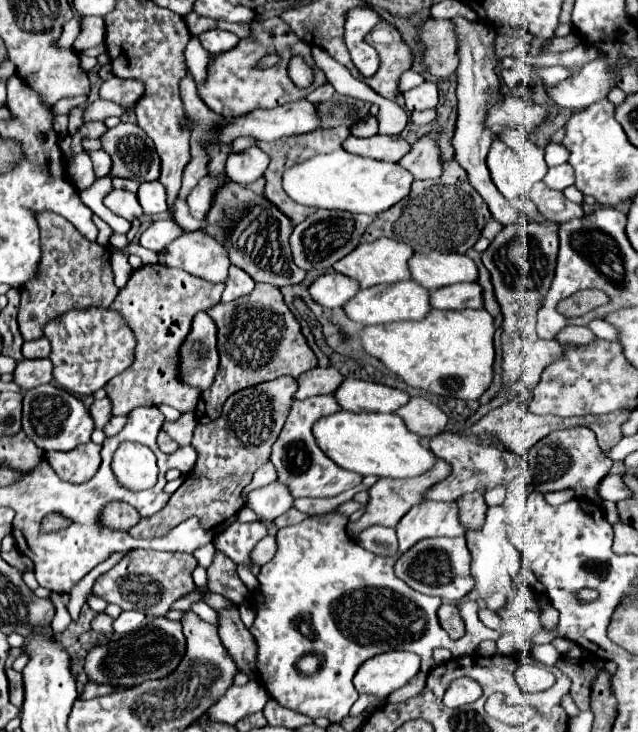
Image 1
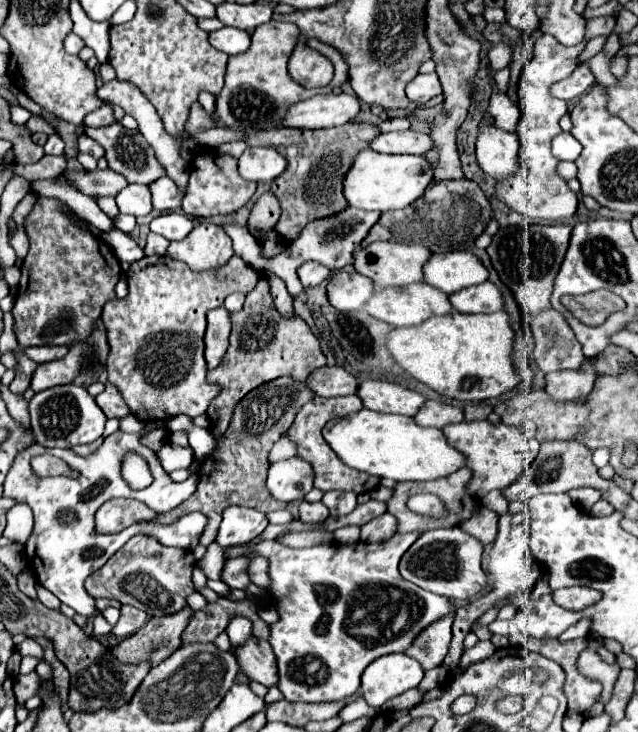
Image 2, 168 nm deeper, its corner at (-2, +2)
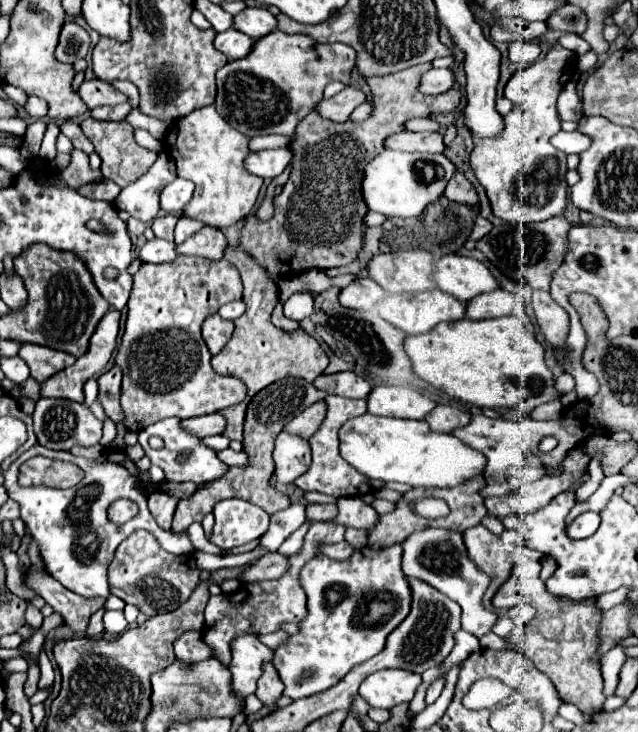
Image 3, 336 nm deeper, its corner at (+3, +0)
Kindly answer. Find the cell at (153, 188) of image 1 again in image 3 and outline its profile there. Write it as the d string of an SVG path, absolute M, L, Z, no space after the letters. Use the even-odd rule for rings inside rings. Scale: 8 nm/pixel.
M176 178L172 184L162 188L162 192L160 192L160 208L164 212L178 214L178 212L182 212L184 204L188 204L188 200L192 198L192 192L194 192L192 182Z

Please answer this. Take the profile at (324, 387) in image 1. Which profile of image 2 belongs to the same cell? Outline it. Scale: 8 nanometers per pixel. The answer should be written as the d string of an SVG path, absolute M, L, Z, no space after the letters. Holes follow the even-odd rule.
M321 366L313 370L307 378L307 384L317 396L325 398L355 394L359 388L359 380L341 366Z

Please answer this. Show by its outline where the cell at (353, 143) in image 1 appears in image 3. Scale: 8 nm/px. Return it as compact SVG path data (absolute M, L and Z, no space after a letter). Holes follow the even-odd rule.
M398 132L388 136L384 142L390 150L404 150L404 152L430 152L430 154L442 154L442 136L438 132Z

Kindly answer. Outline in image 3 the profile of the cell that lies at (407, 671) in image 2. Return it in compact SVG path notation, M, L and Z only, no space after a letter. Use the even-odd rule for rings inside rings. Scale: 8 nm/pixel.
M378 670L362 682L360 696L372 708L392 708L400 702L410 702L420 682L420 674L408 670Z

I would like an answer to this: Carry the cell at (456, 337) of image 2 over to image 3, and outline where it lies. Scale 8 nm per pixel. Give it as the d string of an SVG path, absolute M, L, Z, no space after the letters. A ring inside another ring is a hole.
M490 318L490 320L456 320L452 324L438 324L432 328L432 332L420 334L420 336L406 336L404 350L412 362L412 370L432 384L434 388L452 392L452 398L458 398L462 402L476 404L480 408L498 408L498 406L516 406L524 412L530 412L538 404L550 402L560 398L560 394L554 390L552 372L544 362L544 348L536 342L534 330L530 320L526 318L526 328L518 328L514 318Z

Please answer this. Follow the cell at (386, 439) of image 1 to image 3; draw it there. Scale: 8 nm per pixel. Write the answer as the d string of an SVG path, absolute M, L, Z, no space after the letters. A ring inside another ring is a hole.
M362 414L348 420L340 432L342 458L368 478L384 482L404 482L408 486L438 486L452 488L464 480L478 476L486 464L486 458L464 446L452 434L432 432L424 420L400 420Z

